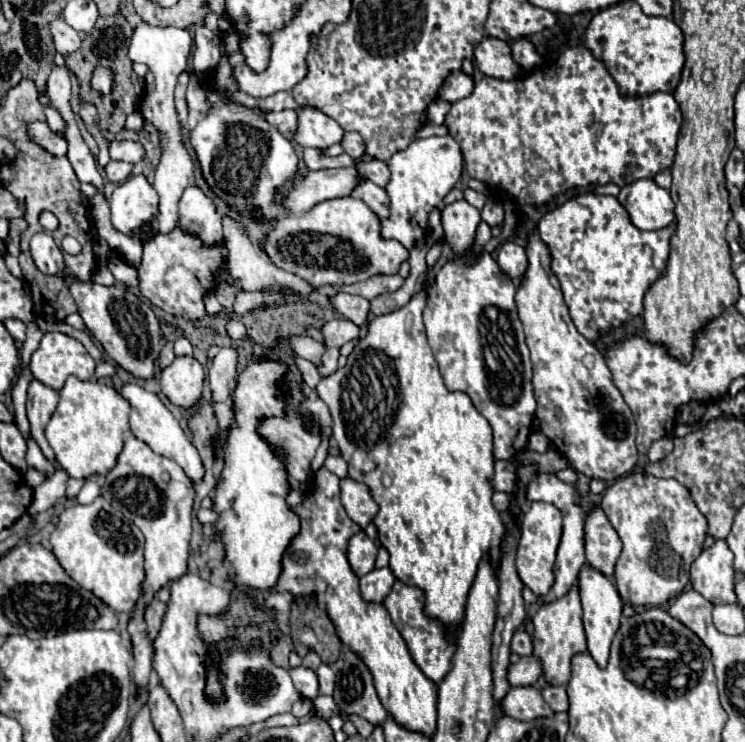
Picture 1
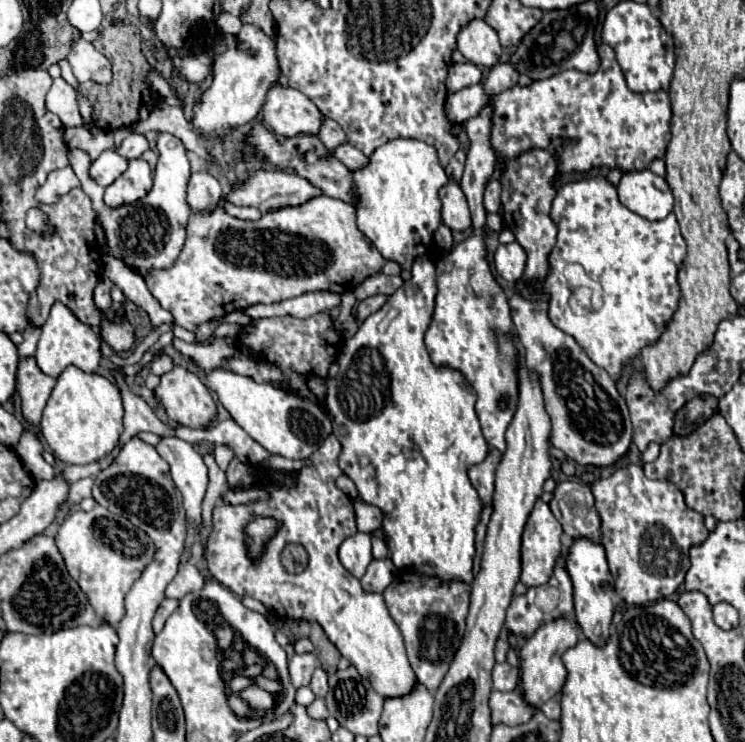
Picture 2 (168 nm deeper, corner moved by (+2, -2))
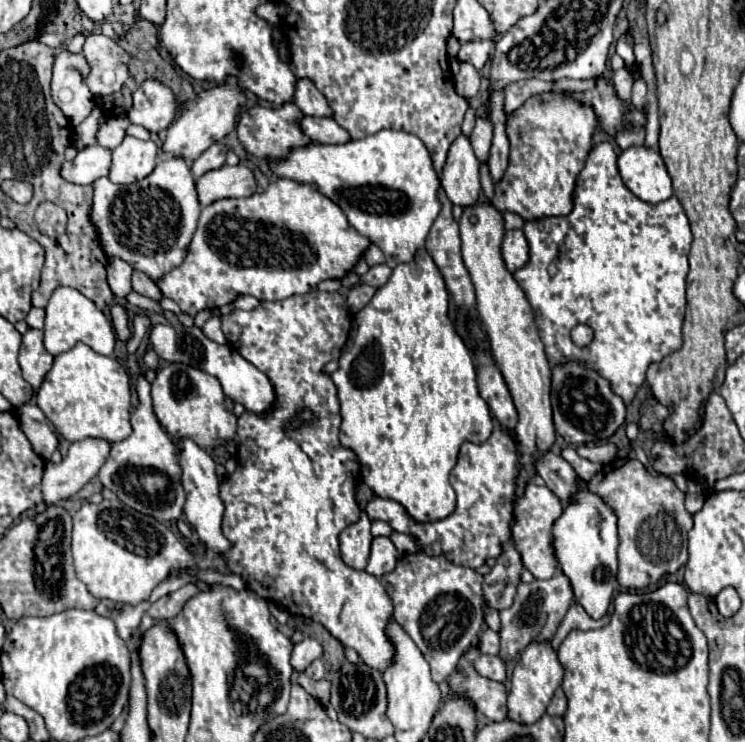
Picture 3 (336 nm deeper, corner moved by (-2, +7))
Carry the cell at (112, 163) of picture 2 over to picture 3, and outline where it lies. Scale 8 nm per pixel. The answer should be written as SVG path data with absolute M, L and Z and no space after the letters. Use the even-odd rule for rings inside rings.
M91 146L81 152L71 162L63 162L61 176L73 184L93 184L97 178L109 174L109 152L101 146Z

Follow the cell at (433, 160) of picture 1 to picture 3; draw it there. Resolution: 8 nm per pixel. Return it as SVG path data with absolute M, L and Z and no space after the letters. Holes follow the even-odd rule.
M379 130L373 136L367 136L361 140L349 140L345 144L309 142L305 146L291 148L285 158L279 158L279 160L269 158L267 166L279 178L289 178L301 184L317 186L321 194L325 194L345 212L349 224L359 234L363 234L365 238L369 238L371 244L381 248L387 260L385 264L389 268L413 260L413 254L421 246L425 246L427 232L441 212L441 202L437 198L439 176L433 170L433 162L429 158L429 152L425 150L425 144L415 134L409 134L409 132Z

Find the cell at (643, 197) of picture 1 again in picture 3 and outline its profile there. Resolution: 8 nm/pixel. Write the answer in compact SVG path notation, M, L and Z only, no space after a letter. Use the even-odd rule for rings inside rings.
M631 146L623 150L617 168L625 186L643 202L657 204L673 194L665 162L655 148Z

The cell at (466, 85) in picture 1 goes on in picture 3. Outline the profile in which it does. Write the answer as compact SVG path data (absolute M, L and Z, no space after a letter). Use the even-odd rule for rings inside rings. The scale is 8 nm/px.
M473 40L473 42L465 42L461 44L459 50L459 60L467 60L471 62L477 70L481 70L485 66L485 62L489 60L489 50L491 50L493 42L491 40Z

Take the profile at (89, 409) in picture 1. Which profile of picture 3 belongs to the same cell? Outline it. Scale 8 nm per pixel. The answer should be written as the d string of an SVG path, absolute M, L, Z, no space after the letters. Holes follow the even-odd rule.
M83 342L55 356L51 370L37 390L37 406L69 442L95 436L113 444L127 438L131 434L129 400L131 382L125 368L115 358L97 354Z

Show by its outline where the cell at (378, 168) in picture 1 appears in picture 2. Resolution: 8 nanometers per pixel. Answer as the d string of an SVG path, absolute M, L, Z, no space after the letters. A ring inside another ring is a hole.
M349 143L337 147L337 149L333 151L333 155L335 155L343 165L347 165L351 171L359 171L359 169L367 167L367 163L369 163L369 159L363 155L363 151L355 149L355 147L349 145Z

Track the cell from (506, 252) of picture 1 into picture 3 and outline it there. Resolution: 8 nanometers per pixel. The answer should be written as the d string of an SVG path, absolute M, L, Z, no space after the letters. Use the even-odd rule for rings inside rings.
M507 230L501 252L503 252L503 260L509 272L523 268L529 260L529 244L523 230Z

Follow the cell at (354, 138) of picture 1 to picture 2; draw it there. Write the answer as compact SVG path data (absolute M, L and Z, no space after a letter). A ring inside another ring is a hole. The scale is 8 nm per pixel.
M325 119L323 127L321 127L321 135L319 135L319 139L321 139L321 143L323 143L329 151L335 151L337 147L341 147L341 145L347 143L347 135L345 135L345 131L343 131L337 123L333 123L331 119Z

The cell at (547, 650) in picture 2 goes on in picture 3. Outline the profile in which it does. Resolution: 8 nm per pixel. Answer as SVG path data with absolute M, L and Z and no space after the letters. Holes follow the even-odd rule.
M547 642L529 644L521 652L521 658L513 670L511 690L507 696L507 718L519 724L537 722L545 714L549 700L553 698L553 692L561 686L561 680L563 680L563 670L561 670L561 662L557 662L555 650Z

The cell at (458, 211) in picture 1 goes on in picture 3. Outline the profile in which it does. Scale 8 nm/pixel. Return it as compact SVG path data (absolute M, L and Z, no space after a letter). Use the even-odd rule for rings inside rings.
M459 134L449 148L441 186L445 188L447 198L459 206L473 206L479 198L479 160L465 134Z

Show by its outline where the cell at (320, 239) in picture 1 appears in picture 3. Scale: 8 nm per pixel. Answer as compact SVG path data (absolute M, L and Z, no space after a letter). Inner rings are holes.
M279 178L271 182L263 194L255 192L239 200L225 198L205 206L185 262L173 268L157 286L163 296L175 300L181 310L191 316L205 308L225 306L241 294L255 296L257 300L283 300L315 290L323 280L343 278L353 270L357 258L365 254L367 246L369 240L349 226L341 208L333 206L329 198L317 194L317 190L309 190L309 186L297 186L293 180Z

